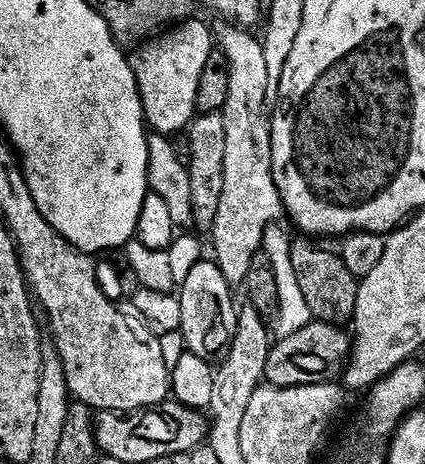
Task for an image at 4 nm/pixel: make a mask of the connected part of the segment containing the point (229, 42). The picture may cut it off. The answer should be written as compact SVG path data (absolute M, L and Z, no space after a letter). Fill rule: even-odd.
M224 25L218 31L219 50L224 52L230 65L230 97L226 97L222 112L226 121L225 184L210 235L214 245L214 261L234 289L241 288L247 282L250 265L261 250L266 227L279 222L286 213L273 177L266 53L263 42L252 34L251 30L235 25Z

